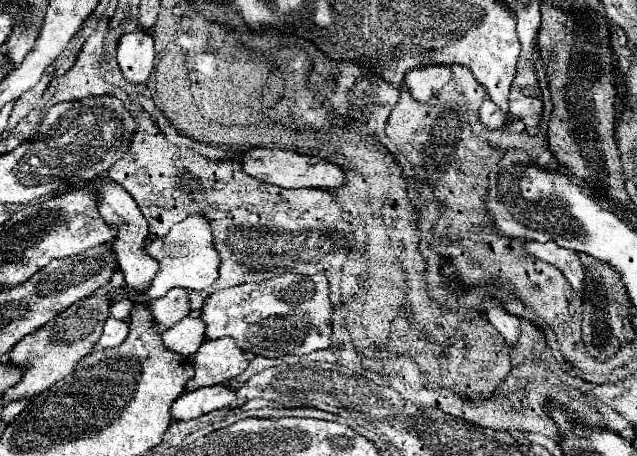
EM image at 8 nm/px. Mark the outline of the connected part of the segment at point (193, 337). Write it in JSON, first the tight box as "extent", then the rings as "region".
{"extent":[160,317,206,357],"region":[[[186,317],[184,321],[166,329],[160,337],[168,351],[180,353],[184,357],[194,355],[196,349],[206,341],[204,339],[204,323],[200,323],[198,317]]]}

